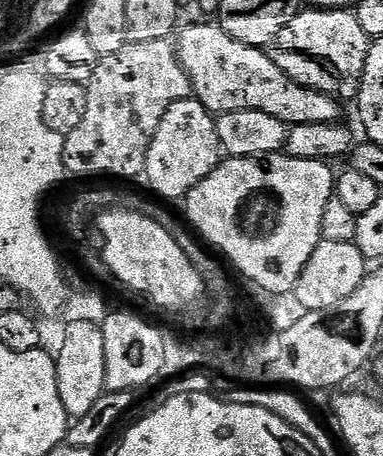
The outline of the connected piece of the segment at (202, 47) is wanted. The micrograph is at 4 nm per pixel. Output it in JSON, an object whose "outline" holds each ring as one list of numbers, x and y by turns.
{"outline":[[218,23,191,24,177,32,179,61,191,83,194,99,200,100,212,114,233,110,261,110,273,114,287,125,309,122,335,122,340,119,340,101,312,88,293,82,273,63,262,48,254,48,233,39]]}

